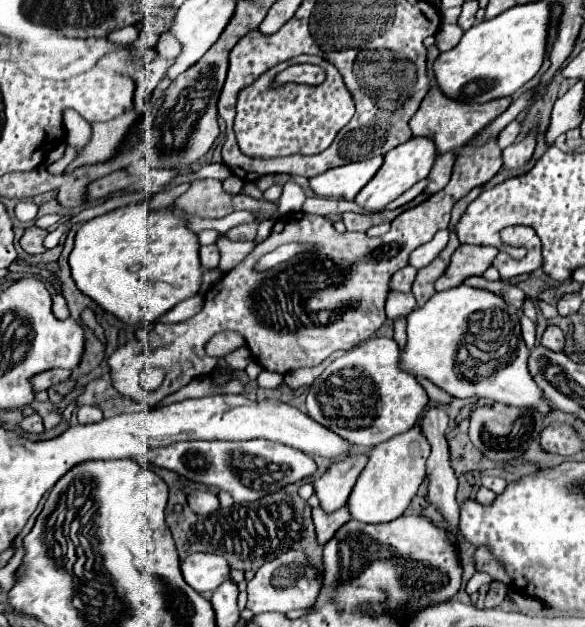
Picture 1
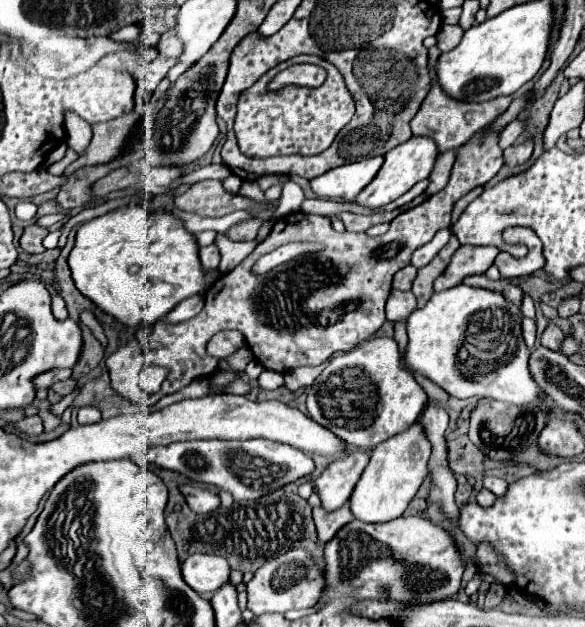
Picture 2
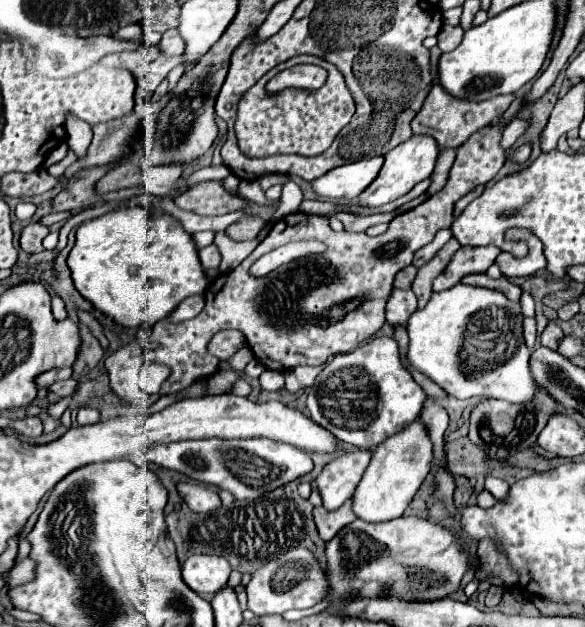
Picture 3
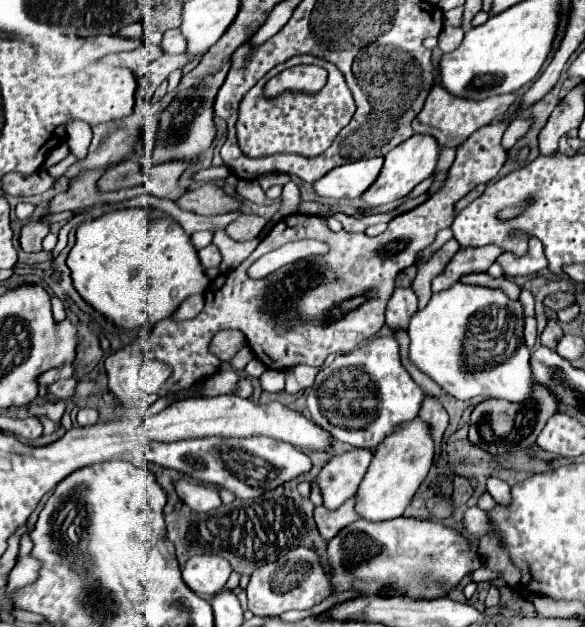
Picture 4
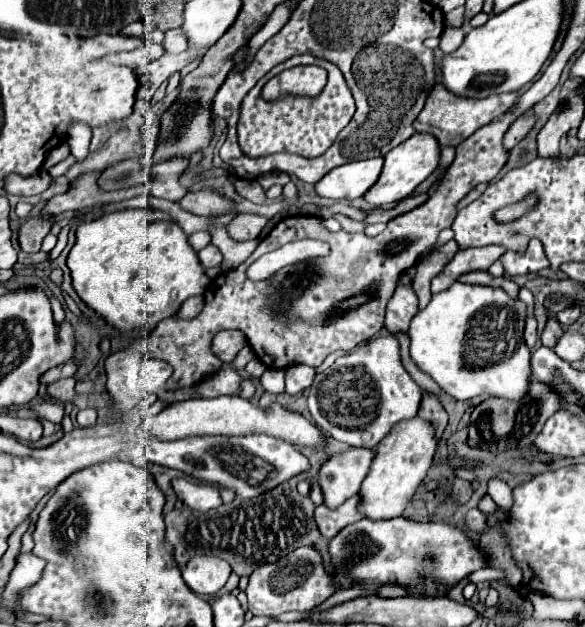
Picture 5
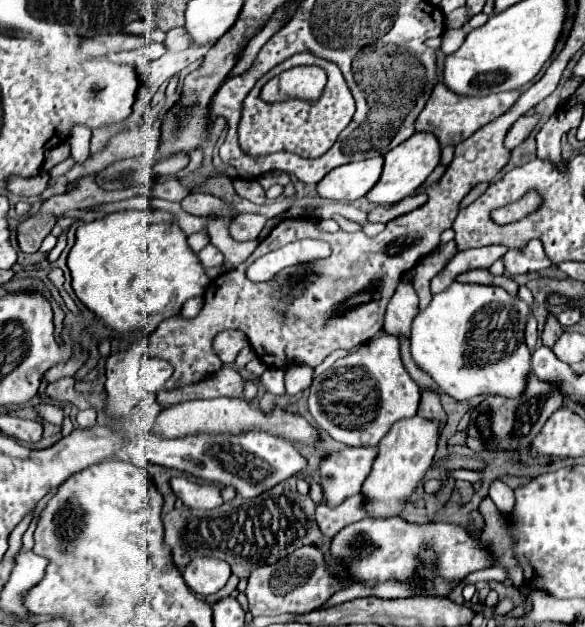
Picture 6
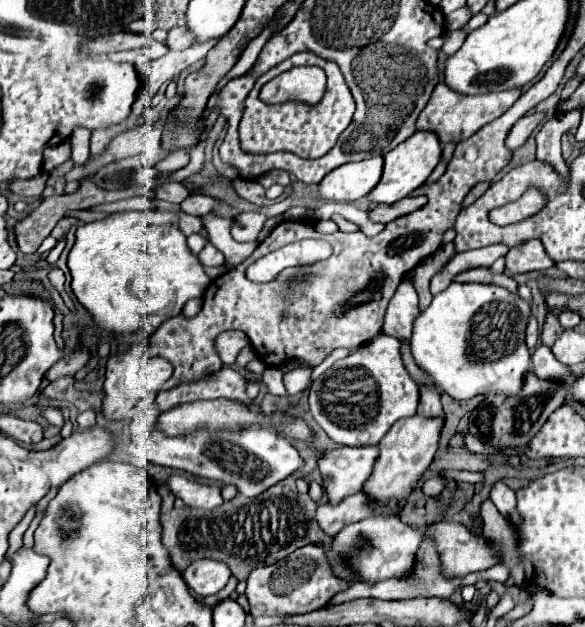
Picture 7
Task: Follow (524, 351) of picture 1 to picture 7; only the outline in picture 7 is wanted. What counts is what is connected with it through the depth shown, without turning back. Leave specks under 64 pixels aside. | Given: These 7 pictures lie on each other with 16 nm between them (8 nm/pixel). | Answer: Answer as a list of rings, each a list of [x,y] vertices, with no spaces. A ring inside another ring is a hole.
[[[452,282],[416,318],[410,344],[412,356],[456,400],[474,398],[490,390],[514,396],[530,368],[530,352],[524,342],[528,318],[530,304],[506,288]]]

